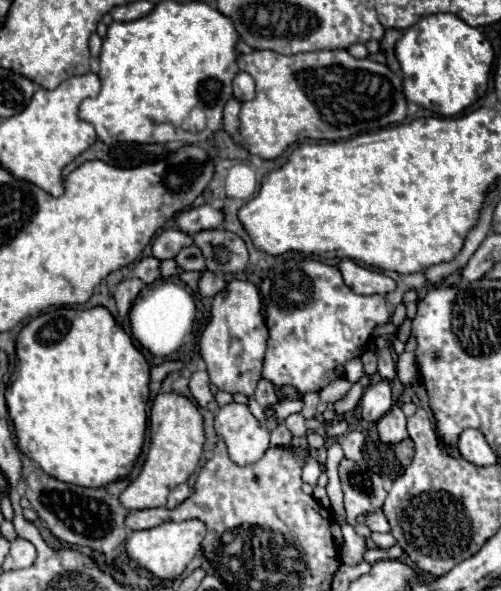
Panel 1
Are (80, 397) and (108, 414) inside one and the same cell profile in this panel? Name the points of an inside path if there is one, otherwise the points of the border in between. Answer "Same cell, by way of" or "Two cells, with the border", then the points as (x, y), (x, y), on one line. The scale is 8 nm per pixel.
Same cell, by way of (94, 406), (108, 412)

